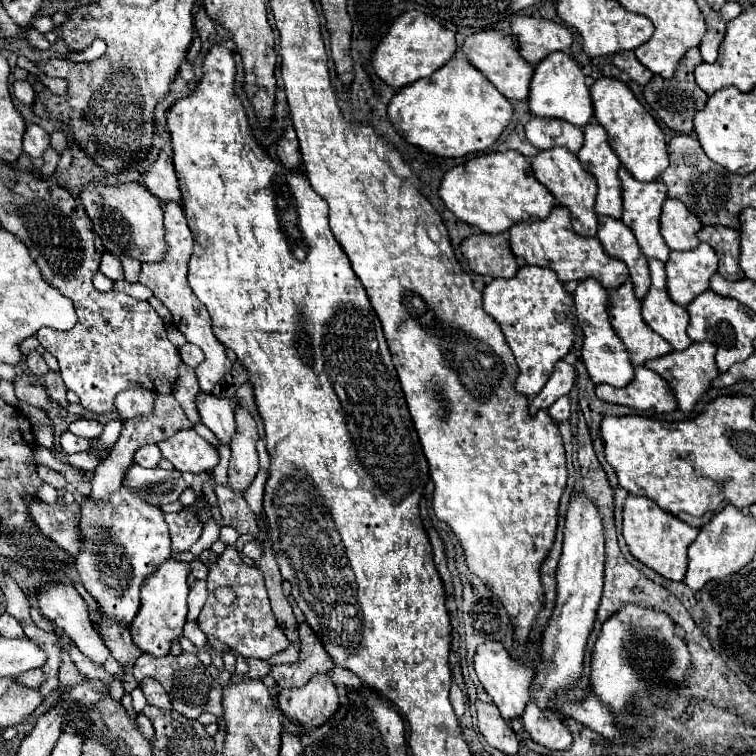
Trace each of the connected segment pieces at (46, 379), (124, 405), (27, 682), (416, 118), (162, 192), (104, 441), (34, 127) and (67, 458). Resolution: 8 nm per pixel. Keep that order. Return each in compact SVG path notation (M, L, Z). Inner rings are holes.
M50 370L46 376L42 376L42 384L46 386L52 400L56 400L60 406L66 406L66 384L62 382L60 372Z
M130 386L116 396L114 404L124 420L130 420L136 416L148 416L152 412L154 392L146 390L144 386Z
M30 670L26 674L20 674L16 676L18 682L22 682L24 686L30 686L30 688L38 688L42 684L42 670Z
M462 56L446 62L430 78L404 86L388 104L388 118L406 142L430 154L450 158L490 148L508 126L512 114L512 104Z
M160 150L158 158L148 166L142 184L162 202L166 200L180 202L180 190L178 190L174 164L172 164L172 158L164 150Z
M122 418L118 420L110 420L106 426L104 426L104 432L100 434L98 442L104 446L104 448L112 448L112 444L118 440L120 436L120 430L122 430Z
M28 124L24 132L24 152L32 158L38 158L48 148L48 144L50 144L50 134L38 124Z
M82 452L82 454L64 454L62 462L74 466L74 468L82 468L82 470L90 470L94 472L98 466L98 458L92 456L90 452Z

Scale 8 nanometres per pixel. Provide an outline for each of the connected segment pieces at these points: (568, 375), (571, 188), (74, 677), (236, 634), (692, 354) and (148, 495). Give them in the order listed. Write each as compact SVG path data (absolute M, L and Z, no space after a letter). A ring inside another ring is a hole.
M564 360L556 362L554 372L552 372L550 380L546 382L546 386L542 388L542 392L532 398L530 414L534 416L538 410L548 410L560 396L568 394L572 390L572 386L574 386L574 378L576 378L574 366L570 366Z
M550 148L538 152L538 156L532 160L532 170L536 180L540 180L558 200L558 204L566 206L572 214L572 228L582 236L596 236L598 222L594 214L594 202L596 202L596 182L592 174L586 174L586 170L580 166L578 156L570 154L566 148Z
M62 654L62 664L60 664L60 688L66 690L78 682L82 682L84 676L76 670L74 662L70 660L68 654Z
M228 546L224 550L224 554L218 558L216 566L210 568L206 582L208 582L210 596L208 596L200 616L196 620L204 634L216 636L224 644L228 644L230 650L234 650L246 658L268 660L272 654L278 654L278 652L288 648L290 642L284 636L284 632L278 628L278 622L270 610L270 600L268 600L264 578L260 574L260 570L254 566L246 566L242 562L242 558L238 556L238 552L234 550L234 546ZM220 586L228 586L234 590L234 594L236 594L234 604L224 606L216 600L214 590Z
M692 342L690 348L686 348L682 352L674 350L670 354L666 354L666 356L648 360L644 366L650 368L650 370L654 370L654 372L658 372L662 378L666 378L666 382L674 390L678 408L682 412L686 412L686 414L694 410L694 406L698 404L698 400L712 386L712 380L720 374L718 366L716 366L716 360L714 360L714 346L710 346L710 342Z
M132 464L124 476L126 486L138 490L138 494L150 504L164 506L168 502L176 502L180 494L188 488L182 474L178 470L162 470L162 468L142 468Z

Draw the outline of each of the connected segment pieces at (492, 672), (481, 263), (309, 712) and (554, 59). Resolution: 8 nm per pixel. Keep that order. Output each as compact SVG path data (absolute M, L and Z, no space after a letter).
M484 642L482 646L478 646L476 656L474 656L474 668L476 668L478 680L482 682L484 690L492 696L494 704L498 706L498 710L506 722L510 722L514 718L522 718L524 708L530 702L528 686L534 680L534 666L536 666L538 658L540 658L540 654L536 652L536 648L530 648L530 660L532 662L520 664L508 656L508 652L504 650L504 646L500 642Z
M472 234L460 244L460 250L476 274L512 278L518 272L516 256L504 234Z
M314 674L302 688L278 692L278 704L286 716L302 726L320 726L338 710L338 692L330 674Z
M552 52L548 58L536 64L530 96L528 96L530 112L540 118L562 118L576 126L586 126L594 118L590 88L586 86L586 76L576 60L566 52Z

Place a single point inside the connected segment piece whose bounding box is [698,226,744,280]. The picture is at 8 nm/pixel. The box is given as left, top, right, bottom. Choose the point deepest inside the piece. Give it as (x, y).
(726, 241)

